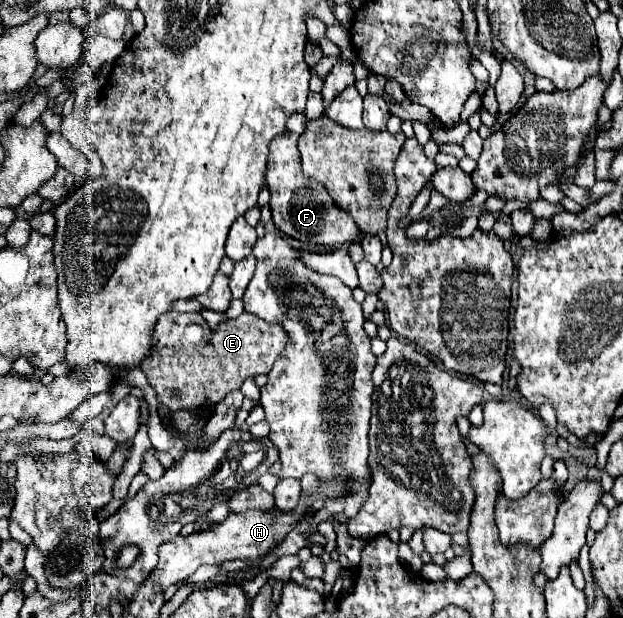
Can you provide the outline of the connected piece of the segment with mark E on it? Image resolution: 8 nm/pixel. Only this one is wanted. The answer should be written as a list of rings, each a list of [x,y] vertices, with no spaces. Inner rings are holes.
[[[169,311],[155,327],[155,349],[151,357],[143,361],[141,369],[161,403],[171,411],[195,409],[201,403],[219,403],[229,391],[239,389],[247,377],[269,373],[287,341],[289,335],[283,327],[271,325],[249,313],[241,313],[237,319],[229,319],[211,329],[197,313]],[[195,329],[199,329],[197,335],[201,339],[203,335],[207,337],[205,343],[191,341],[191,337],[195,337]]]

